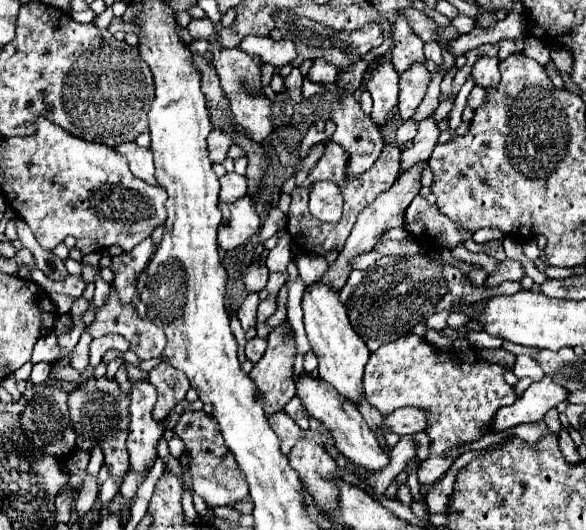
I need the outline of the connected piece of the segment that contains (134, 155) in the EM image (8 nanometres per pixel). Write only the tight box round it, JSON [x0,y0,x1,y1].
[117,141,157,185]

